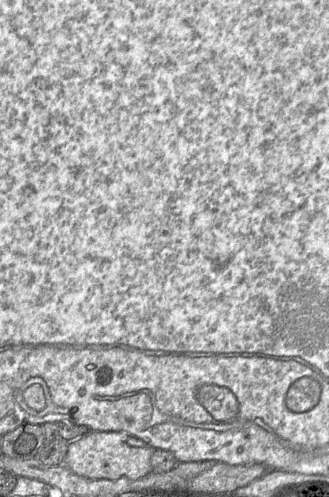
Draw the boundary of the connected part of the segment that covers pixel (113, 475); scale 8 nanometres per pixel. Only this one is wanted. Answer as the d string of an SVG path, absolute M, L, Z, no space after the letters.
M90 431L68 444L64 464L79 476L91 479L136 480L152 471L153 448L143 440L119 431Z

